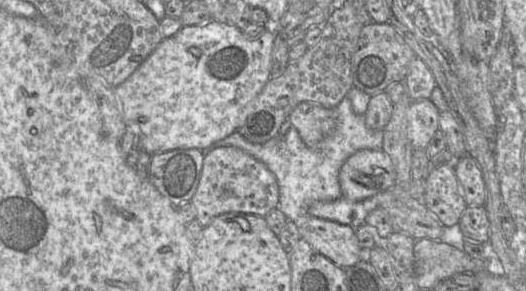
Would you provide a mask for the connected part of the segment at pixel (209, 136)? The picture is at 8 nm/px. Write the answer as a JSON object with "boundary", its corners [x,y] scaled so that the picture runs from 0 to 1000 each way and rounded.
{"boundary":[[[403,69],[346,89],[333,120],[312,131],[262,234],[219,302],[240,436],[260,454],[268,519],[287,533],[333,512],[394,519],[411,488],[449,454],[456,436],[456,385],[515,268],[523,127],[517,93],[508,93],[490,131],[473,134],[451,93]]]}

